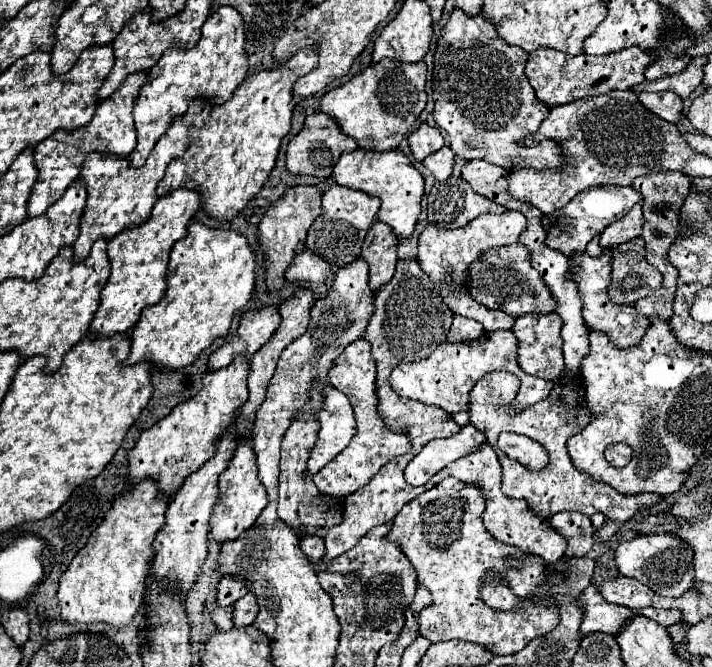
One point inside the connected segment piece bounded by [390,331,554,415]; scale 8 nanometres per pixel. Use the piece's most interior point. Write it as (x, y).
(444, 379)

